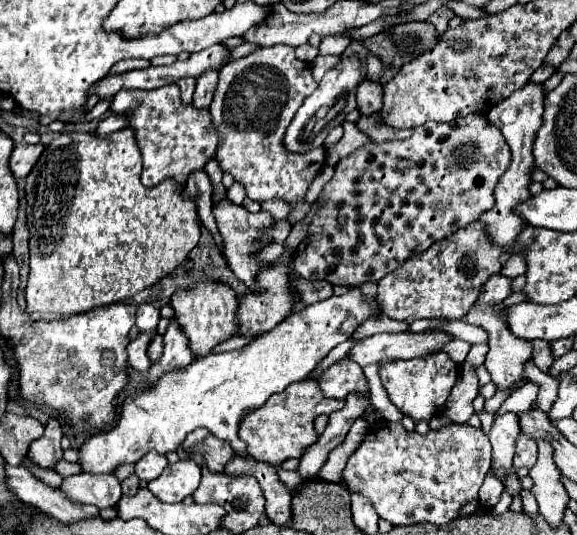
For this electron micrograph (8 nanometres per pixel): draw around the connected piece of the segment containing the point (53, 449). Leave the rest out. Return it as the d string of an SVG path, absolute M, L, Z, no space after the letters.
M49 420L47 426L45 426L45 434L35 440L29 448L29 454L27 458L39 466L39 468L45 468L45 470L53 470L55 464L63 458L63 448L61 448L61 426L57 420Z

